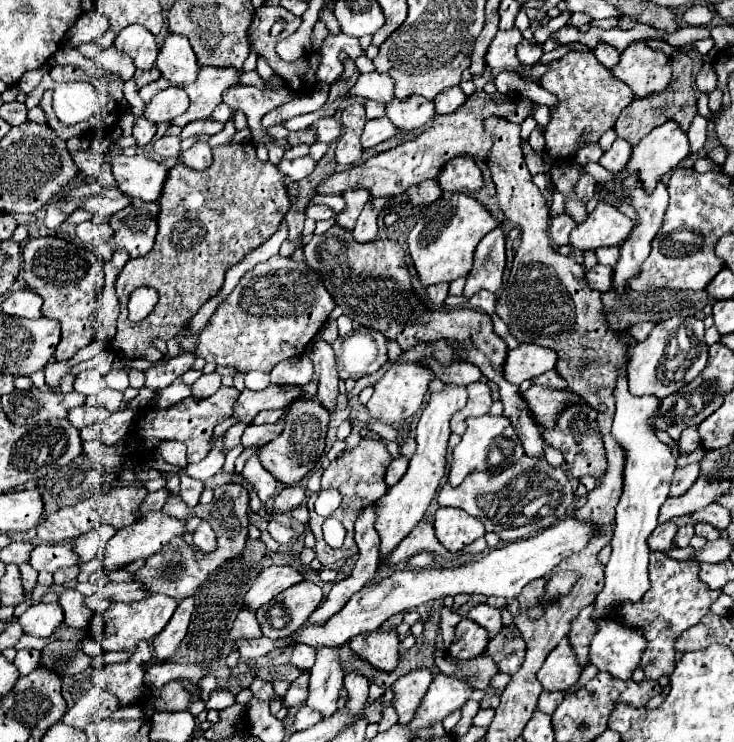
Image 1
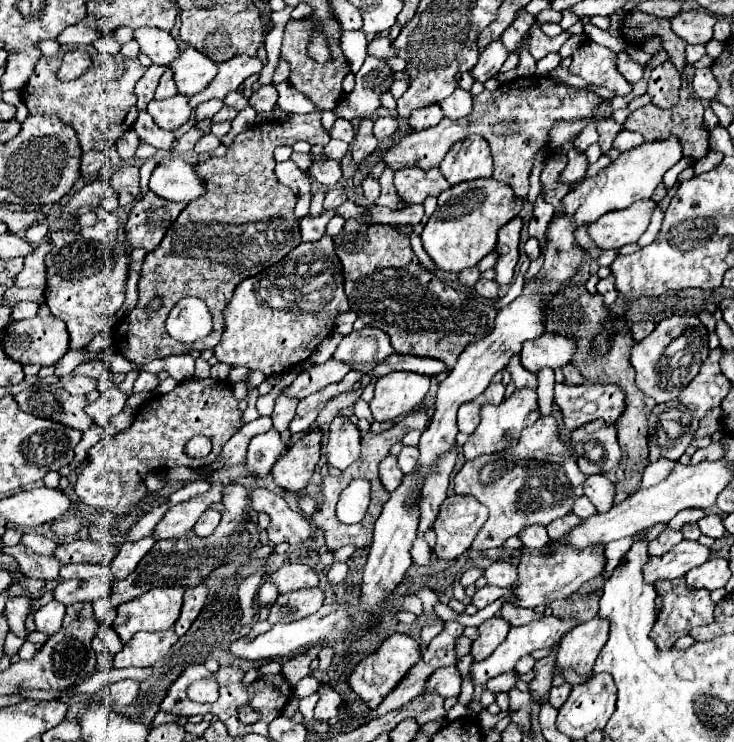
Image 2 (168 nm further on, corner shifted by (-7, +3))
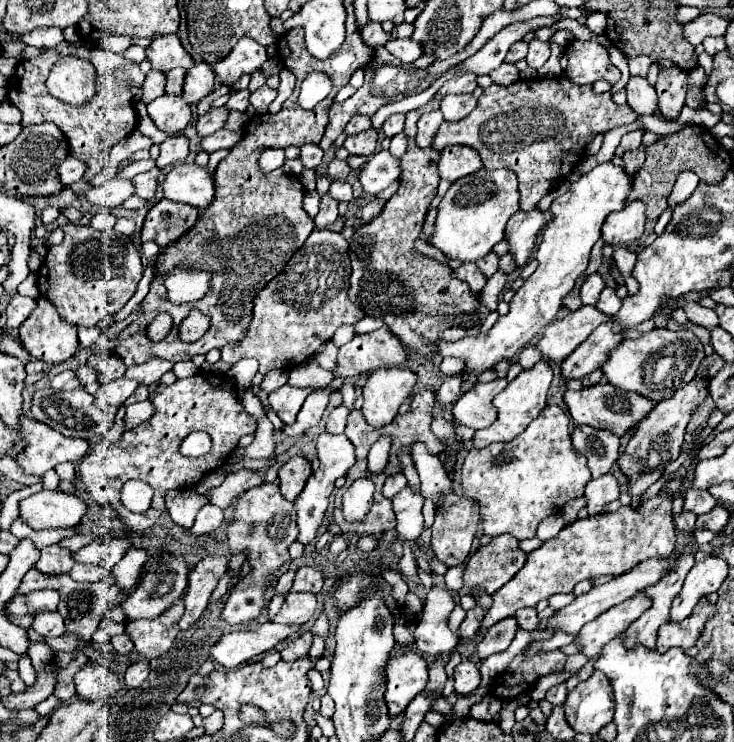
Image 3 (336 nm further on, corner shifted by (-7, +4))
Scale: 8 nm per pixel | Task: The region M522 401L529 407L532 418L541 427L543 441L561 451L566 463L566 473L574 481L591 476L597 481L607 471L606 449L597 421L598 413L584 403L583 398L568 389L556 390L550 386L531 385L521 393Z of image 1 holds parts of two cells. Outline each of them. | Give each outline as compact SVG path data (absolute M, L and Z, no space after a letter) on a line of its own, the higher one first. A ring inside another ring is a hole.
M531 385L521 397L541 430L555 426L557 415L568 404L584 403L583 398L568 389L556 390L550 386Z
M571 403L557 415L555 426L541 430L543 441L563 454L566 473L574 481L585 476L591 476L598 481L607 471L606 449L597 417L598 413L586 403Z

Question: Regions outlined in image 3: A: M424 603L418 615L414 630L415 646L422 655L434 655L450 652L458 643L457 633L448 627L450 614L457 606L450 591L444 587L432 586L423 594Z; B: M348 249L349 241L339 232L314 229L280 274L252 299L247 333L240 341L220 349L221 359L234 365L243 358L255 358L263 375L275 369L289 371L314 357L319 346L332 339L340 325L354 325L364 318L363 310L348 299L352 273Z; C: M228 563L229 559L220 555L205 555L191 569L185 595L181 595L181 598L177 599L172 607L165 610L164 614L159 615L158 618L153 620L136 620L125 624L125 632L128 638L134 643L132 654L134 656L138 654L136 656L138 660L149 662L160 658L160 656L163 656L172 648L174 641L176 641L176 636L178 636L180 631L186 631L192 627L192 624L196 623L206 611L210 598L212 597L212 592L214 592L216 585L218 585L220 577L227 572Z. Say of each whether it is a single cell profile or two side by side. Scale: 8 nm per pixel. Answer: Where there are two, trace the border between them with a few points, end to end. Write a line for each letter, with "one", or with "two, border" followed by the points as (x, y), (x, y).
A: one
B: one
C: two, border (185, 595), (182, 598), (184, 609), (178, 623), (178, 627), (181, 630)

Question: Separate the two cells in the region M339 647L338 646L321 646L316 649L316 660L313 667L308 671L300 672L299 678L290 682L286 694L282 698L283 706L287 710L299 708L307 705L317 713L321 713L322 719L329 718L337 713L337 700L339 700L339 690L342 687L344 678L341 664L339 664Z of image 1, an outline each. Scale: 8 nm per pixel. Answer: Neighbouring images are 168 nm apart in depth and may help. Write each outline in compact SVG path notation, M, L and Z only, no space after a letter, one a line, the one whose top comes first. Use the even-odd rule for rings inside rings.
M321 646L316 649L316 660L310 668L308 697L304 702L309 708L321 713L322 719L337 713L339 690L344 678L339 664L338 646Z
M309 671L300 672L299 678L297 678L294 682L290 682L290 686L287 689L286 694L282 698L283 706L287 710L291 710L291 708L299 708L300 706L304 706L304 702L308 697L308 686L310 682L310 673Z

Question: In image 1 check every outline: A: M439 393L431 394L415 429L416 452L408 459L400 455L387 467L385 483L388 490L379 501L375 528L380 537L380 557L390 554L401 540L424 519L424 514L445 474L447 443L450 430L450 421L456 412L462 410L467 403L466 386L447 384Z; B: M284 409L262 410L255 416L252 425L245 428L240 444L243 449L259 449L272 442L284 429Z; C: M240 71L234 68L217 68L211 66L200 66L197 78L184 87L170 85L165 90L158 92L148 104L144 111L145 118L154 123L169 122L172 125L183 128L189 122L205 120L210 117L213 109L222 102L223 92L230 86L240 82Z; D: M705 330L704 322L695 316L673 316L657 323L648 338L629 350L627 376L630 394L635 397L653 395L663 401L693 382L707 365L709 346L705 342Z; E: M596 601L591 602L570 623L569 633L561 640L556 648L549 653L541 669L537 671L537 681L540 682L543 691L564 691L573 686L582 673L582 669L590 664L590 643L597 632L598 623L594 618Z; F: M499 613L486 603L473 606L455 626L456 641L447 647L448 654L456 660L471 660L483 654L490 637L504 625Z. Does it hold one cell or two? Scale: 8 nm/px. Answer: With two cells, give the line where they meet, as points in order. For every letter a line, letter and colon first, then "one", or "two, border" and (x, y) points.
A: two, border (409, 459), (408, 466), (403, 475), (393, 485), (388, 487)
B: two, border (282, 418), (270, 424), (252, 425)
C: two, border (184, 87), (183, 89), (188, 97), (189, 104), (170, 122)
D: one
E: two, border (566, 638), (572, 649), (573, 656), (582, 668)
F: two, border (466, 618), (472, 619), (481, 625), (491, 635)

